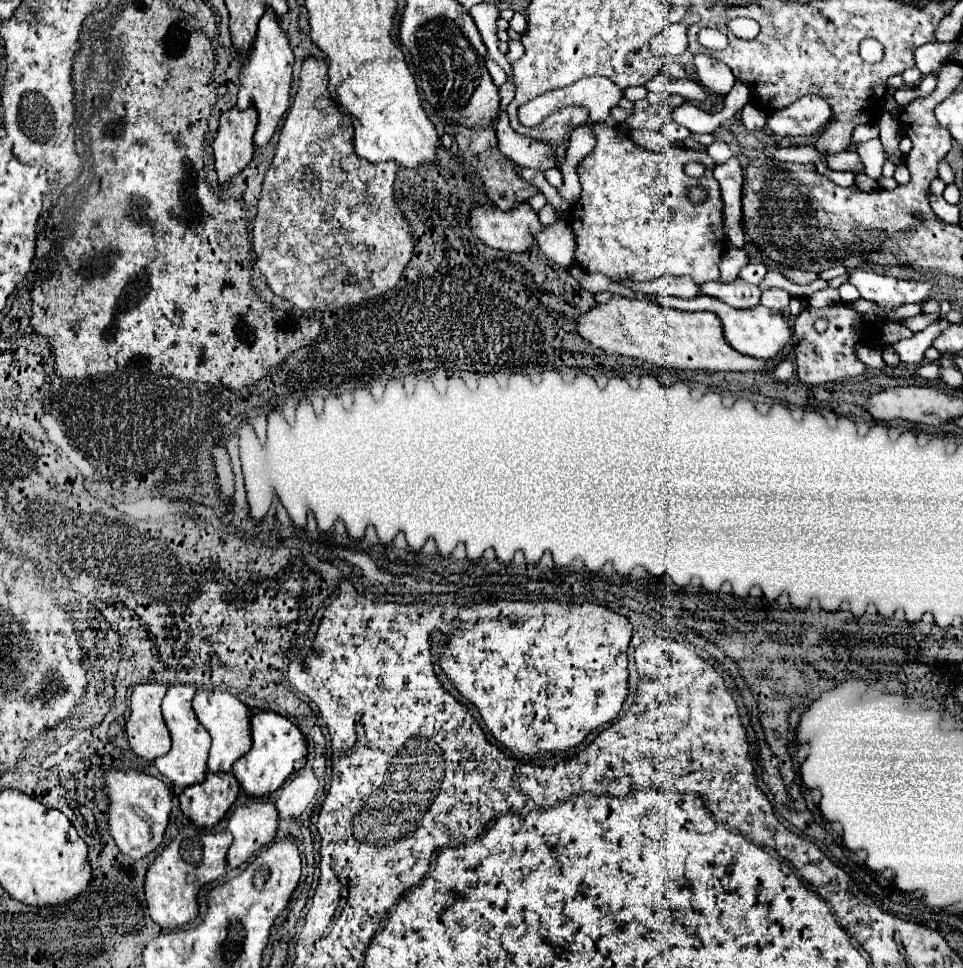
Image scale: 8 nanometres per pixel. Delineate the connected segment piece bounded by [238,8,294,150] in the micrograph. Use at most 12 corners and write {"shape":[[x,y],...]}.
{"shape":[[266,8],[240,68],[238,108],[258,112],[256,150],[288,108],[292,54]]}

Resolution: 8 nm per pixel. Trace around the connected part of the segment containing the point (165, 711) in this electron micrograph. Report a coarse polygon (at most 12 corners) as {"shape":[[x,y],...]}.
{"shape":[[170,686],[162,716],[172,736],[156,768],[176,786],[206,778],[210,734],[192,710],[196,688]]}

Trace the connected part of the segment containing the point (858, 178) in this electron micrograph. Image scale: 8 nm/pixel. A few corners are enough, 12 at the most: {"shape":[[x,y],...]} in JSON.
{"shape":[[865,173],[855,176],[855,185],[865,192],[878,187]]}

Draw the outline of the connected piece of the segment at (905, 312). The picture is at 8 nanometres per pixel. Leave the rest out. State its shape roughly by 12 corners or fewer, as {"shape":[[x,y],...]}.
{"shape":[[904,304],[886,320],[902,320],[922,312],[922,304]]}

